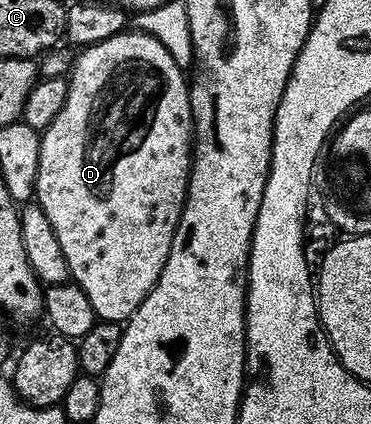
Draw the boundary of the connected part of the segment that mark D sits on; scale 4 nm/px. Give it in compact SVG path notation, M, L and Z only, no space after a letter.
M124 32L109 36L109 40L101 40L92 46L84 46L75 55L75 63L67 78L67 99L57 112L53 124L49 124L42 131L41 160L37 168L37 184L35 198L37 204L49 216L49 224L57 232L57 240L61 240L61 252L69 264L71 278L89 296L89 304L93 304L96 319L104 322L126 323L127 319L137 312L137 308L149 296L149 292L157 284L161 272L165 268L165 260L171 251L175 229L187 203L187 182L191 178L191 164L193 161L193 119L191 116L191 91L188 79L185 77L184 67L179 66L165 52L161 40L153 40L148 34Z

